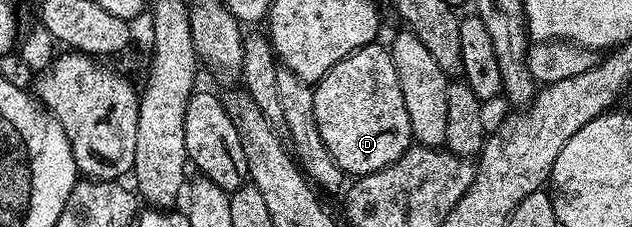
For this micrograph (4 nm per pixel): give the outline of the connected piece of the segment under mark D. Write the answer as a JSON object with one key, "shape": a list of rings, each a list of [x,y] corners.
{"shape":[[[375,43],[360,47],[352,55],[340,59],[324,79],[313,86],[316,107],[316,127],[320,127],[320,139],[328,147],[328,155],[348,175],[355,178],[380,171],[386,165],[396,163],[412,145],[412,127],[408,123],[408,107],[404,107],[404,91],[400,91],[400,79],[396,79],[396,67],[385,44]]]}

